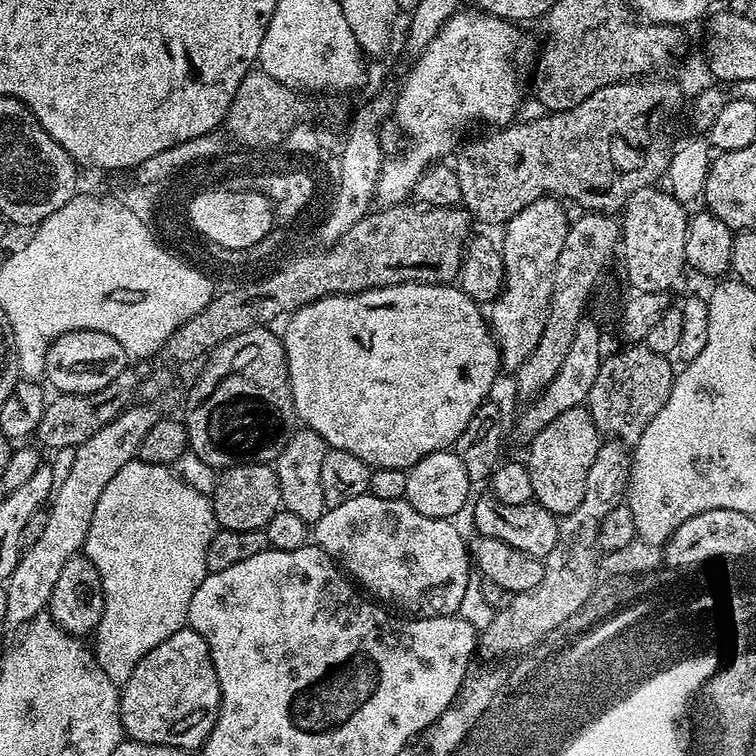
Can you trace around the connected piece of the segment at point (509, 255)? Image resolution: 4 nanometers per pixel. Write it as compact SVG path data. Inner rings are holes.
M547 194L530 202L514 218L508 221L504 232L504 289L491 305L490 327L500 347L501 367L509 372L520 368L546 330L546 318L550 314L554 270L558 254L562 254L562 242L566 242L570 215L559 199Z

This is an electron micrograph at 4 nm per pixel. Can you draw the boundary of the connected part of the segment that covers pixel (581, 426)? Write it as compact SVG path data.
M587 407L558 414L558 418L554 418L554 422L550 422L550 426L543 428L527 445L526 463L530 483L534 485L535 503L553 512L557 518L578 510L578 502L582 502L582 494L586 494L586 474L590 474L590 465L601 443L602 434Z

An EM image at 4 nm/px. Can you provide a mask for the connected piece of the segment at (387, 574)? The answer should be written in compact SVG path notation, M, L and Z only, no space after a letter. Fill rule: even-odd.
M365 494L328 508L314 525L314 540L327 556L331 556L357 585L367 589L377 601L416 618L450 616L459 613L470 571L469 545L466 540L464 544L459 530L452 524L455 523L451 519L435 520L426 514L418 514L418 510L414 510L405 499L383 500Z

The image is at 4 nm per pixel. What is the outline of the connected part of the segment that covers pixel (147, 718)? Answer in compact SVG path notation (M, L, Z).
M190 626L178 630L150 650L119 689L120 721L127 739L137 744L161 744L171 748L203 749L220 716L220 683L214 670L212 651L204 636Z

